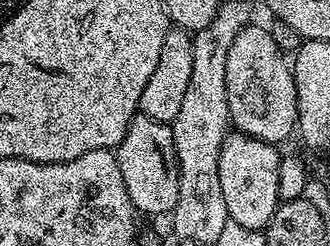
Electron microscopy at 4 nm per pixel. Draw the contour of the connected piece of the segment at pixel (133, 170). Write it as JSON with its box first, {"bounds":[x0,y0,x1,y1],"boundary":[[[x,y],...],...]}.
{"bounds":[115,114,179,216],"boundary":[[[140,114],[133,116],[127,126],[127,134],[115,150],[115,155],[119,162],[119,174],[123,174],[123,186],[127,186],[127,198],[131,198],[134,209],[138,213],[146,212],[149,216],[161,216],[164,212],[165,215],[172,213],[179,198],[179,174],[172,127],[163,122],[155,122],[155,118],[147,118]]]}

